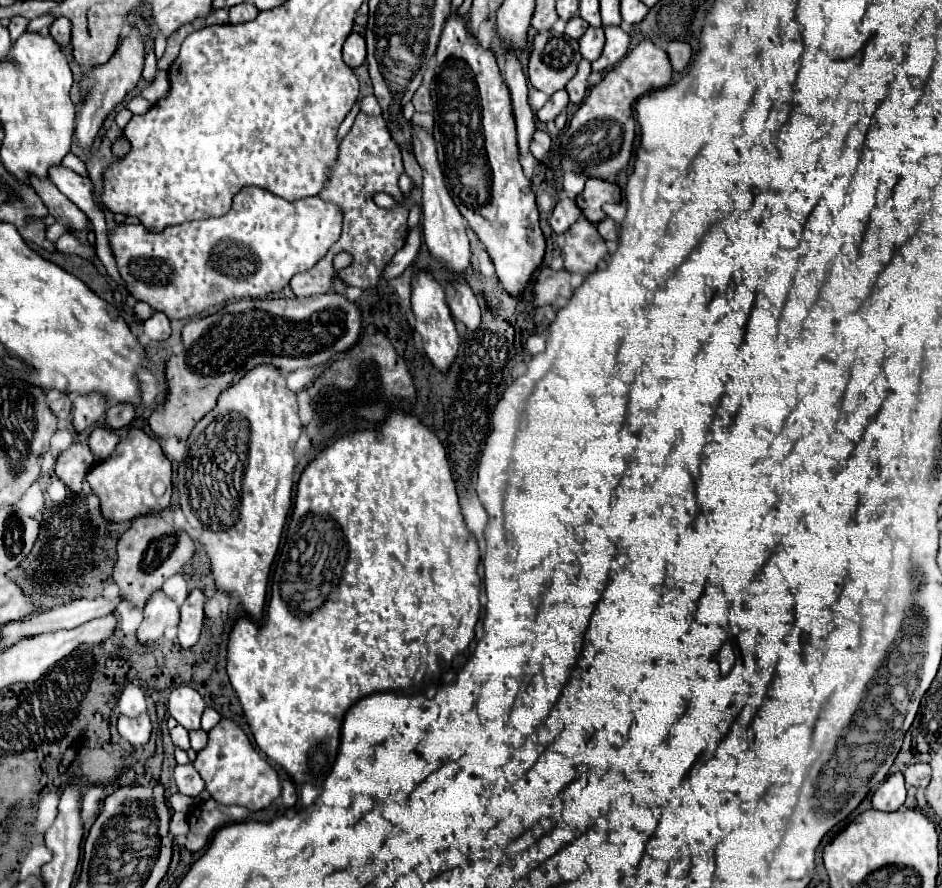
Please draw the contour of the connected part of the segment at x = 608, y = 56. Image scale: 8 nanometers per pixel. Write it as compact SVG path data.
M604 27L604 35L606 35L606 43L604 43L602 55L596 61L592 61L592 71L606 71L606 69L610 69L628 51L630 37L620 27Z

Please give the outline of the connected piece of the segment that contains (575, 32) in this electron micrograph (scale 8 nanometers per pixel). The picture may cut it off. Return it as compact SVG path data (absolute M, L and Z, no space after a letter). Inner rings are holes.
M572 17L568 23L566 23L566 35L570 35L572 39L580 39L584 35L584 31L588 29L588 23L582 19L582 17Z

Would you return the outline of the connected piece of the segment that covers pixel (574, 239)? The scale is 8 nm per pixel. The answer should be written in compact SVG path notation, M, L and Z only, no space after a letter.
M584 217L578 219L566 233L562 245L564 269L568 273L588 275L596 271L596 265L608 253L604 239L598 235L596 227L588 223Z

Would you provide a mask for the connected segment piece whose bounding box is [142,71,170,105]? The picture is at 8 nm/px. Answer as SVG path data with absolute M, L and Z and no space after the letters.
M158 71L156 79L146 87L142 89L142 97L148 101L148 103L156 103L158 99L162 99L170 89L170 83L168 83L168 73L166 71Z

